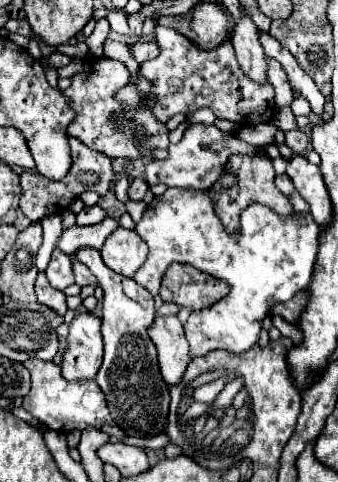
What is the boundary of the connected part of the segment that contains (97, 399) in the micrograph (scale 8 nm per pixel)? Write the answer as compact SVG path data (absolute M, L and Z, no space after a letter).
M28 360L24 366L32 374L32 390L24 398L24 408L36 416L44 426L54 428L54 430L84 430L86 426L96 426L102 428L104 424L114 424L104 394L100 386L94 380L80 380L80 382L68 382L60 374L60 366L54 362L44 362L44 360Z

